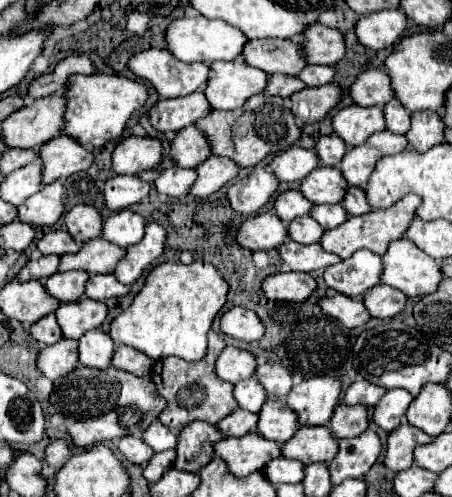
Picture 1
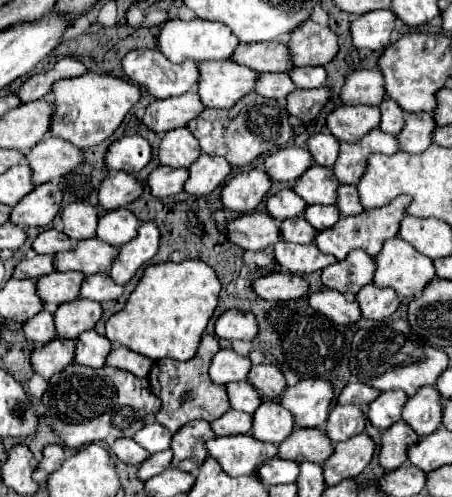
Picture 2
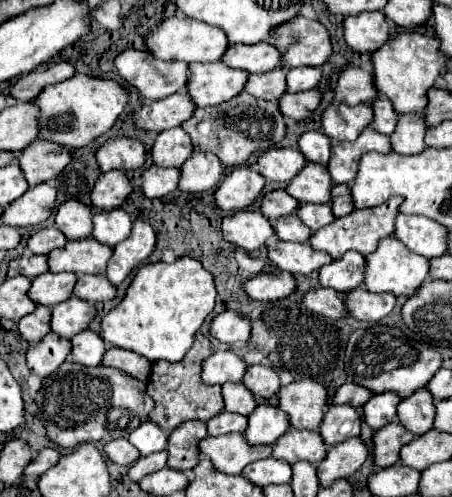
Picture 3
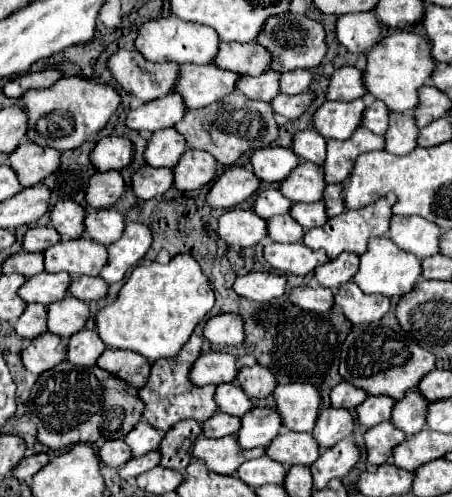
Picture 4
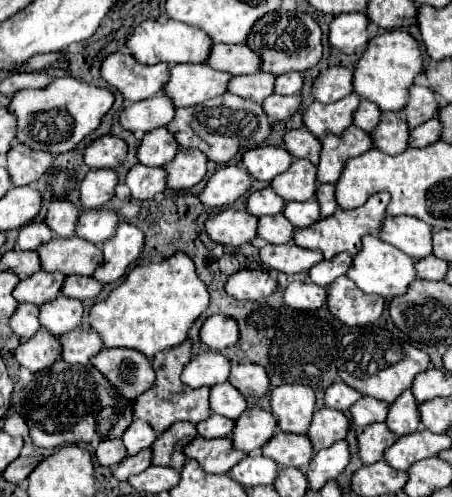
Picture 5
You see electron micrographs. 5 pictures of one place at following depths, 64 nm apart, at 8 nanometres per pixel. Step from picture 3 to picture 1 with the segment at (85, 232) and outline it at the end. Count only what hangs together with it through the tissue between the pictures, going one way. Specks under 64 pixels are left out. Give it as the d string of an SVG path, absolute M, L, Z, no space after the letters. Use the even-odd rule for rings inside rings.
M86 204L74 206L70 212L66 212L64 222L68 232L78 244L84 244L92 238L102 236L104 220L102 220L102 214L92 206L86 206Z

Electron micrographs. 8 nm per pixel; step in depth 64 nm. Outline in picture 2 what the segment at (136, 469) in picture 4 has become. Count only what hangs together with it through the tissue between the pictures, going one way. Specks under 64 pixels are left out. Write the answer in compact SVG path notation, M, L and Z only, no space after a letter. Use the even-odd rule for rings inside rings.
M164 450L164 452L156 452L152 454L148 460L144 460L144 464L140 464L138 470L138 478L140 480L148 480L160 472L164 472L172 462L172 450Z

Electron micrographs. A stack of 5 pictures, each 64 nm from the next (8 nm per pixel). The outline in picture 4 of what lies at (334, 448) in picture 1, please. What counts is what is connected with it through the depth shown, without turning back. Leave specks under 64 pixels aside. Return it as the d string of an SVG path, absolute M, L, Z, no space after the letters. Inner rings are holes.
M282 430L266 448L266 454L272 460L278 460L284 466L304 464L310 466L320 456L320 446L316 446L316 440L308 432L292 432Z

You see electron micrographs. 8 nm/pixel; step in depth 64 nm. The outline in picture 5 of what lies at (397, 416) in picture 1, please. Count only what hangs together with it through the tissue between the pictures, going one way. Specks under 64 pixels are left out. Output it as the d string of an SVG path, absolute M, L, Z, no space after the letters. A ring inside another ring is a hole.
M362 398L358 400L350 412L352 412L352 422L356 424L356 428L364 428L368 424L374 424L374 422L384 422L386 420L386 414L388 414L388 408L390 404L388 402L382 402L382 400L376 400L376 398Z

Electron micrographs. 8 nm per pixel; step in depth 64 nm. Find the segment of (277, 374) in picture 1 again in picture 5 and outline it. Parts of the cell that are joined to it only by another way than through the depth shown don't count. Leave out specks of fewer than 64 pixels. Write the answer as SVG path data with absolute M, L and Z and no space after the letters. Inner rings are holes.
M234 364L228 382L246 398L264 396L270 390L270 378L258 364Z

